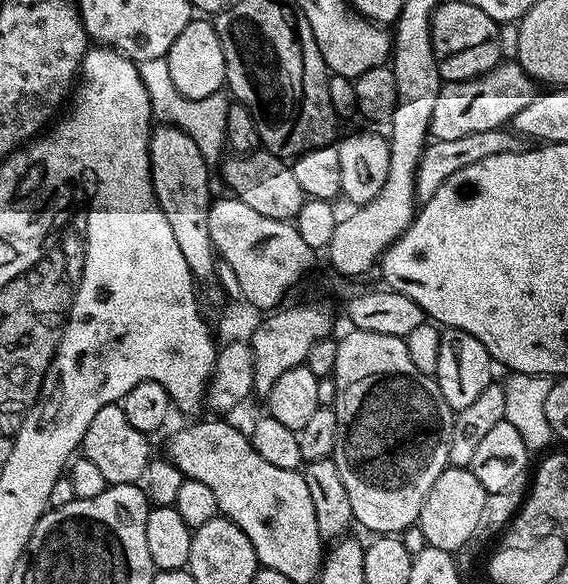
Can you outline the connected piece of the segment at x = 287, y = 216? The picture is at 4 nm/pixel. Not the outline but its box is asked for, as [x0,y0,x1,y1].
[221,151,304,222]

